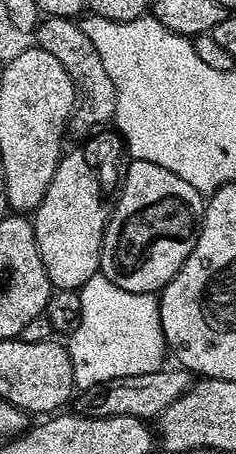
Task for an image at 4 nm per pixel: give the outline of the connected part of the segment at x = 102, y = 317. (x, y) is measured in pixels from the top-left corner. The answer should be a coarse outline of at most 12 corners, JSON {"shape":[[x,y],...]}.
{"shape":[[102,273],[66,344],[80,392],[164,366],[159,301]]}

